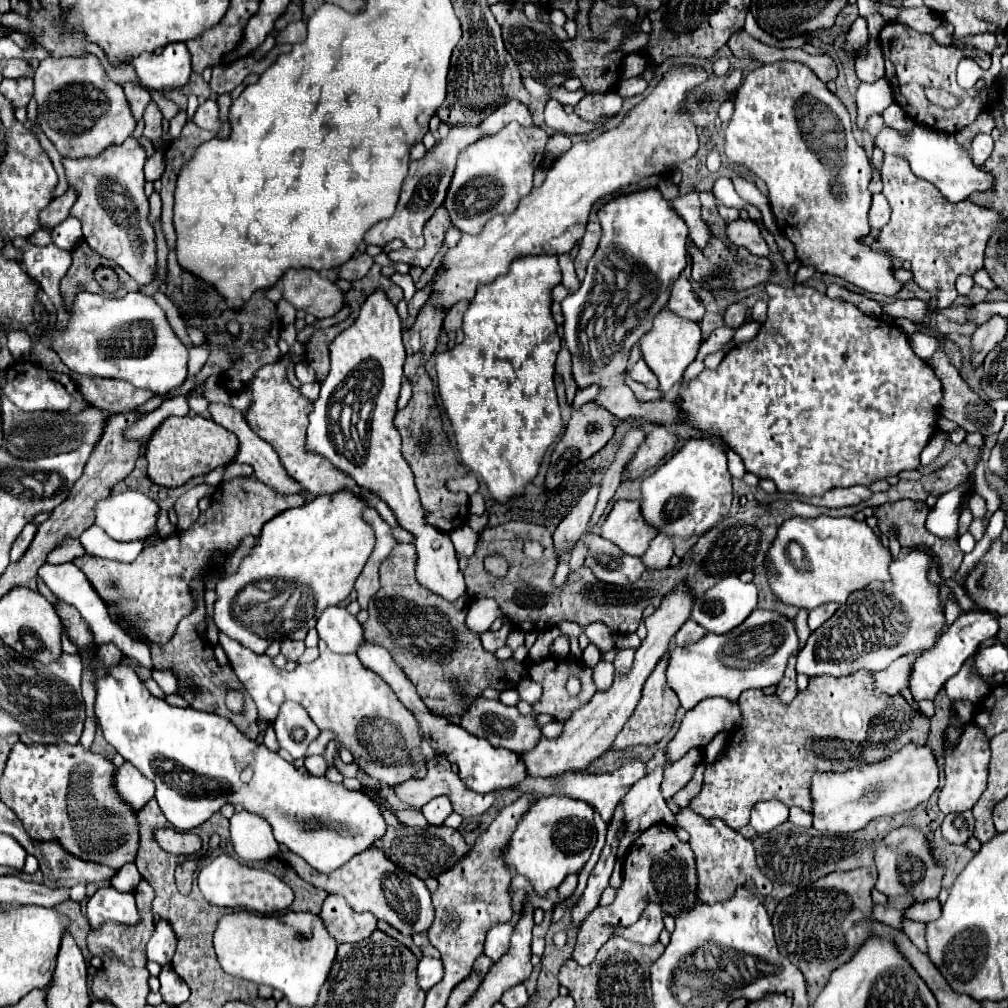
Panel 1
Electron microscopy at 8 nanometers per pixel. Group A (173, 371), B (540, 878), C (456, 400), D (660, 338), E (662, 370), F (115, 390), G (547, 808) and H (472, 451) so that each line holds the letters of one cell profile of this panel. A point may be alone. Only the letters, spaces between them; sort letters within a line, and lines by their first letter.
A
B G
C H
D E
F

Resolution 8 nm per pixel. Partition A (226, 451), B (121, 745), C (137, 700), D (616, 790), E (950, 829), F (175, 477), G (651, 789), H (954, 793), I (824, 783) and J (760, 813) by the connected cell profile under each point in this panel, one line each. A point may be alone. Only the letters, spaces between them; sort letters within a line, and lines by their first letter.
A F
B C
D
E
G
H
I
J

